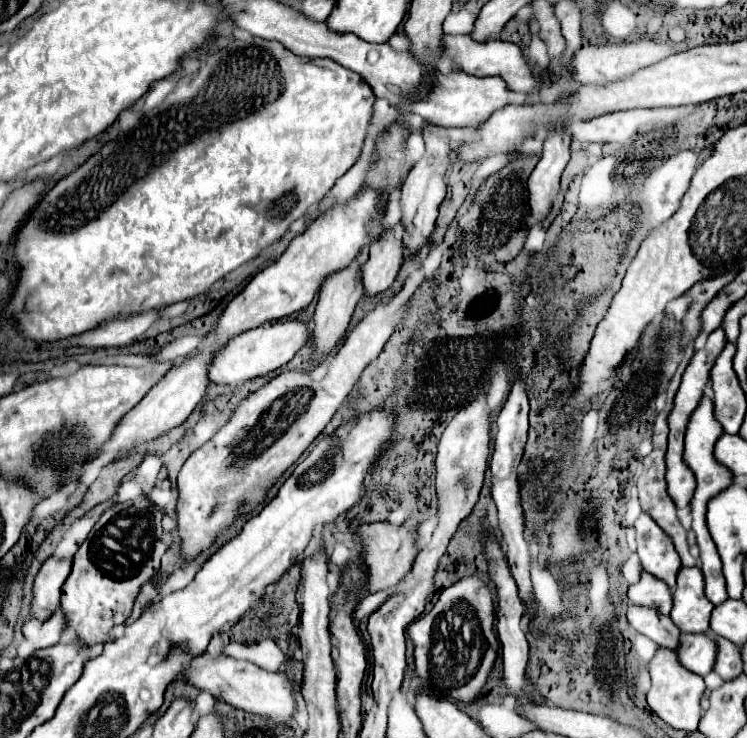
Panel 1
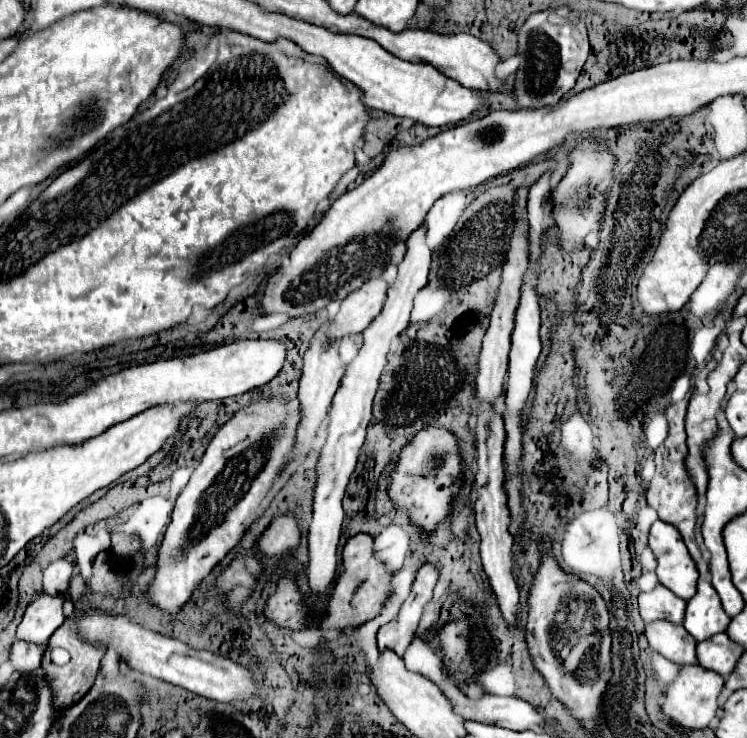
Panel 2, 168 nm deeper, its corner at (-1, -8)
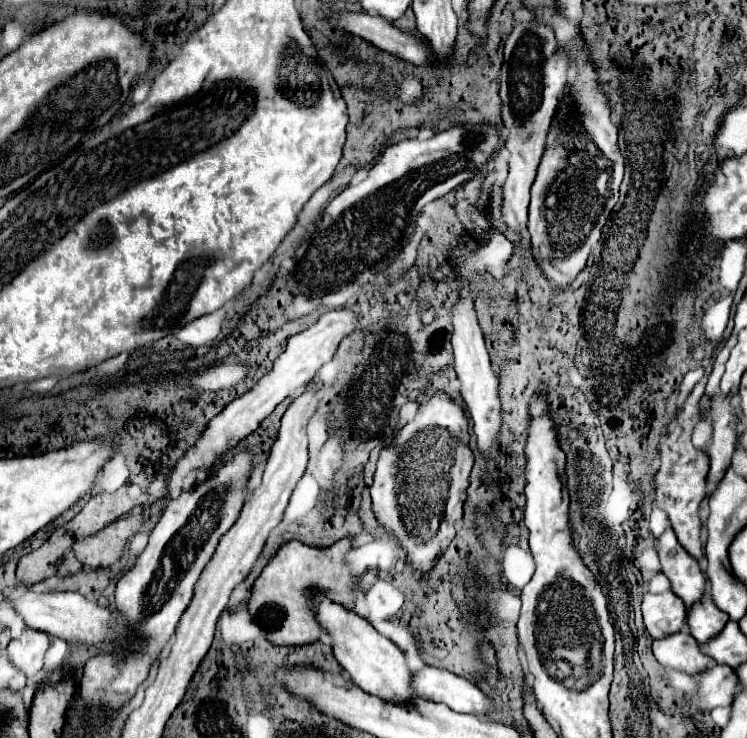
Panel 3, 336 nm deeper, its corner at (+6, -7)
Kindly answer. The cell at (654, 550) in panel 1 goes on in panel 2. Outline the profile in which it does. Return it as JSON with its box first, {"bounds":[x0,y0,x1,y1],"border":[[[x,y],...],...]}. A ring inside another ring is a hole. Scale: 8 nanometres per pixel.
{"bounds":[648,520,698,600],"border":[[[656,520],[648,534],[648,546],[656,556],[656,576],[682,600],[696,594],[698,570],[690,558],[680,532],[662,520]]]}

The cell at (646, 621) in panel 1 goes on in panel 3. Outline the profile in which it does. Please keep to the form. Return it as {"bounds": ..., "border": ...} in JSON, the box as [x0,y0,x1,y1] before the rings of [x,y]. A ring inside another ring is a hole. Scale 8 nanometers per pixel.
{"bounds":[653,631,713,675],"border":[[[679,631],[665,639],[655,639],[653,653],[661,665],[689,675],[697,675],[701,669],[713,665],[713,659],[701,653],[699,643],[689,631]]]}

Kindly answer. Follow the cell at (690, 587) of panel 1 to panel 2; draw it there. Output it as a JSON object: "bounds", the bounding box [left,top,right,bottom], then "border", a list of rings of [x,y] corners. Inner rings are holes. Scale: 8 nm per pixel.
{"bounds":[684,580,730,642],"border":[[[698,580],[696,594],[686,602],[686,616],[684,628],[692,634],[698,642],[708,640],[718,632],[724,632],[730,616],[722,610],[720,598],[708,580]]]}

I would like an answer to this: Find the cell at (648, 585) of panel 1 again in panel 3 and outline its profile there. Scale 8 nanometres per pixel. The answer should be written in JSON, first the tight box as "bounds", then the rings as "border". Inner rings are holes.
{"bounds":[641,591,687,639],"border":[[[673,591],[659,595],[647,593],[643,597],[641,611],[645,627],[653,639],[661,639],[681,631],[687,621],[687,607]]]}

